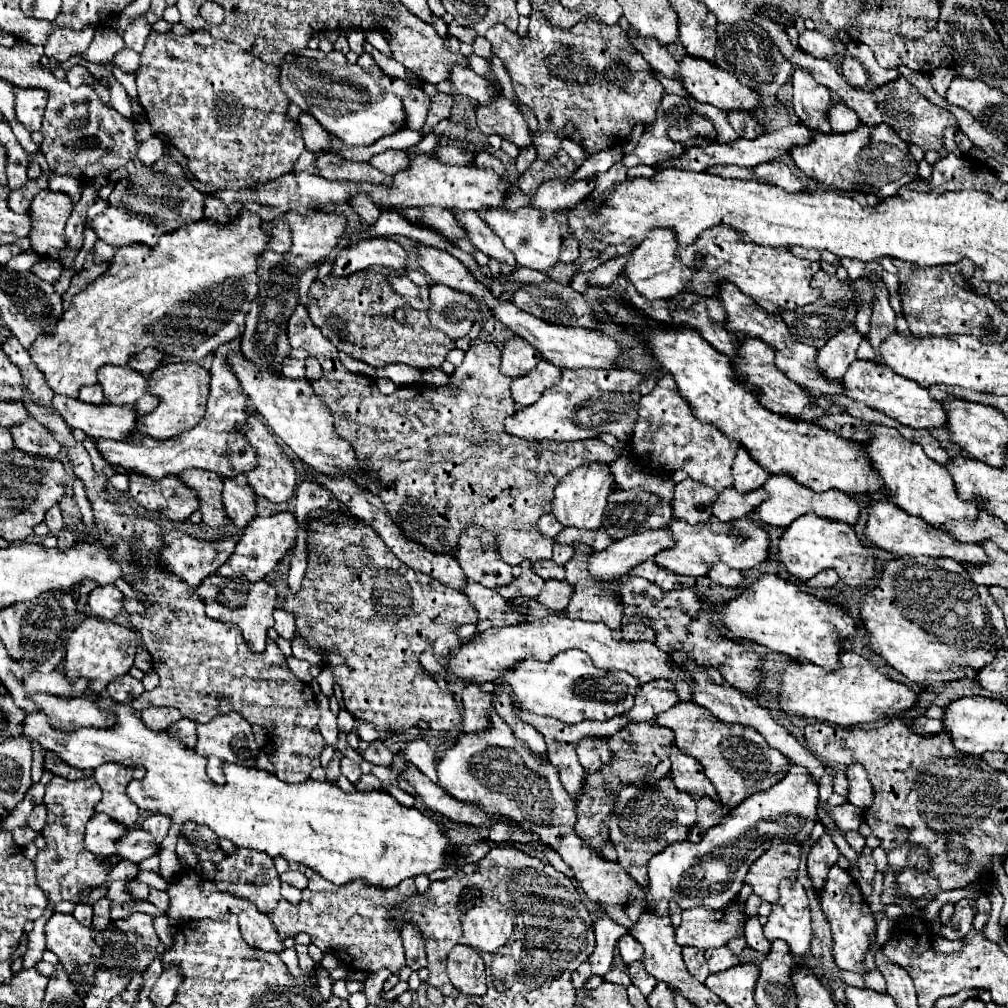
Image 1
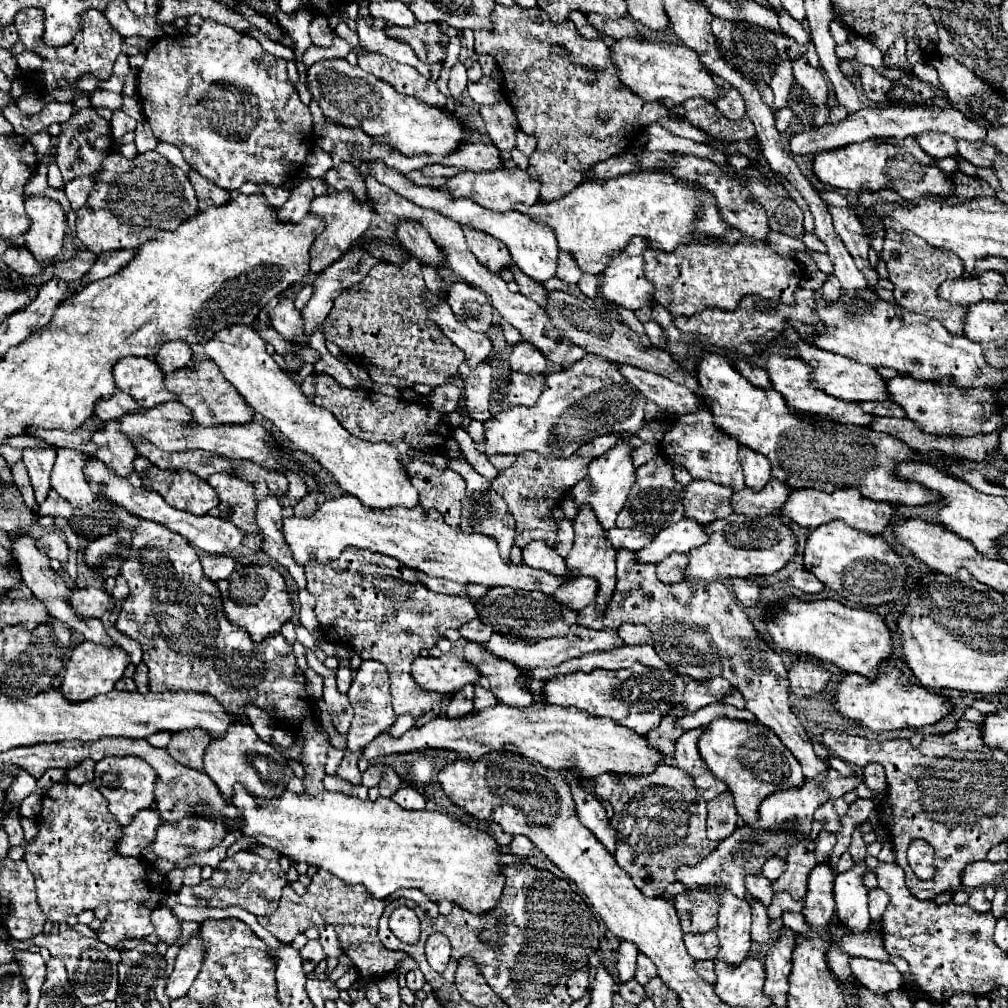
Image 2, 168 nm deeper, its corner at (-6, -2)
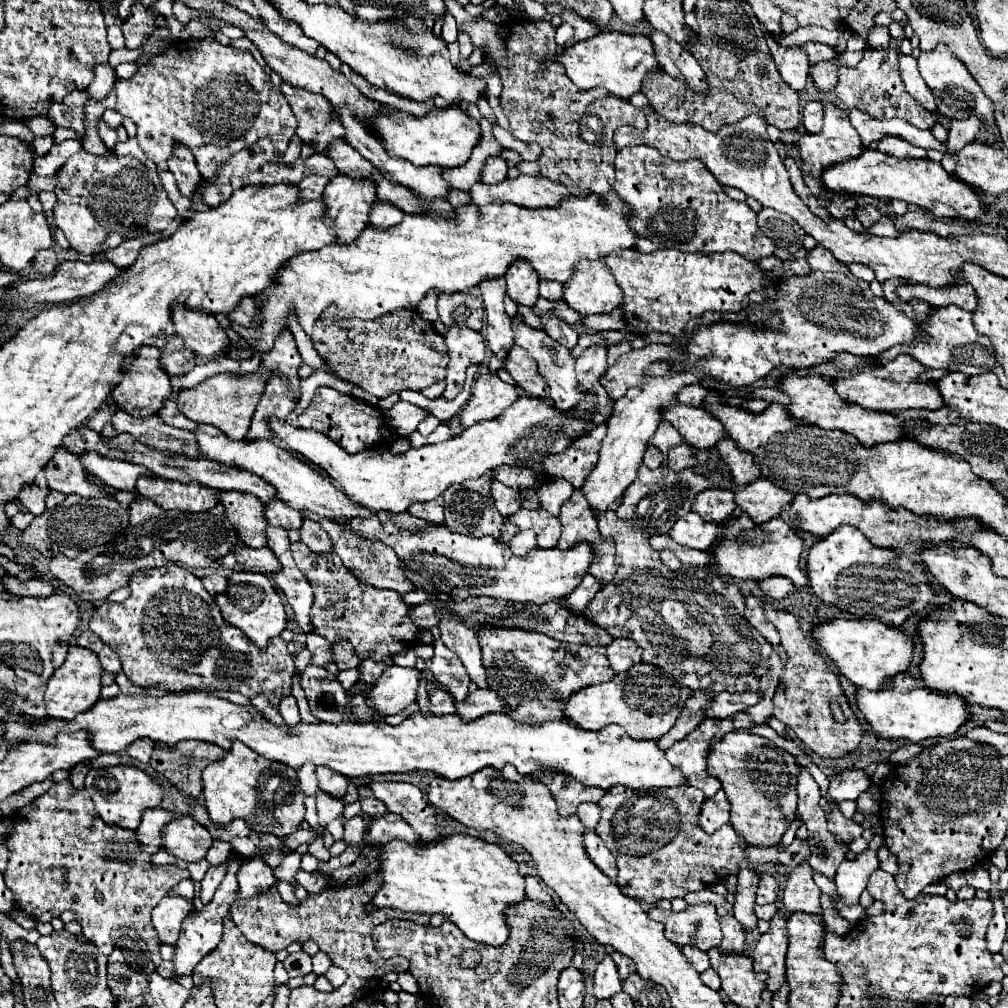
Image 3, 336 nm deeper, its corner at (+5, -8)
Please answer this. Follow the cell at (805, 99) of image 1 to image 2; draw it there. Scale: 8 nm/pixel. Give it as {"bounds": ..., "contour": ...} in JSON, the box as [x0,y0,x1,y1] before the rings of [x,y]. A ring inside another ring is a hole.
{"bounds":[793,58,829,126],"contour":[[[799,58],[793,62],[793,76],[811,100],[815,126],[823,126],[827,122],[827,114],[829,114],[829,104],[827,104],[829,88],[827,88],[823,72],[819,68],[811,68],[805,58]]]}

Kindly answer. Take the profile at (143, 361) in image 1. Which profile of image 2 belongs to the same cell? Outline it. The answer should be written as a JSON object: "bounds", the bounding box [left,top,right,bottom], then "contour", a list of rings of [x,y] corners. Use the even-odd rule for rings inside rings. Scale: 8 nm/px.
{"bounds":[153,340,191,374],"contour":[[[177,340],[177,342],[165,342],[161,346],[161,350],[157,352],[157,356],[153,358],[155,364],[165,372],[165,374],[171,374],[179,368],[185,368],[191,360],[191,350],[185,342]]]}

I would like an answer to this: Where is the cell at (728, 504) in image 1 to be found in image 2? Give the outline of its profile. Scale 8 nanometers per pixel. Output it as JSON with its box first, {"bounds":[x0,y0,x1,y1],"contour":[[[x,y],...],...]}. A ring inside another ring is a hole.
{"bounds":[731,478,791,518],"contour":[[[771,478],[769,484],[761,492],[754,492],[747,487],[736,492],[731,500],[731,506],[735,514],[743,514],[747,518],[767,516],[767,514],[775,514],[781,510],[789,492],[791,488],[785,482]]]}

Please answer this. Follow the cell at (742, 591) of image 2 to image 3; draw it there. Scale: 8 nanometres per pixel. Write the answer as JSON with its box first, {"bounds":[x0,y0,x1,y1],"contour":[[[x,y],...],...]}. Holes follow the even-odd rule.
{"bounds":[746,596,780,644],"contour":[[[748,596],[746,598],[746,620],[770,642],[770,644],[780,644],[780,636],[774,628],[774,624],[770,624],[764,616],[764,610],[762,610],[762,604],[758,602],[758,598],[754,596]]]}

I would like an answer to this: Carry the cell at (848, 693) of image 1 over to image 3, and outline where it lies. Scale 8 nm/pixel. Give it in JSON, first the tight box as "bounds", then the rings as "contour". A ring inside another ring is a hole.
{"bounds":[858,674,970,742],"contour":[[[896,674],[890,688],[870,692],[858,688],[858,706],[872,730],[882,738],[906,738],[910,742],[922,742],[936,736],[952,736],[956,730],[970,720],[970,708],[956,694],[942,694],[928,690],[922,678],[912,678],[908,674]]]}

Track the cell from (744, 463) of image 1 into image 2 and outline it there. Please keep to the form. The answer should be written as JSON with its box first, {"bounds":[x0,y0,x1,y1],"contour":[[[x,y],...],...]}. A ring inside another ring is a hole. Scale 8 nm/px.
{"bounds":[739,446,771,492],"contour":[[[747,446],[739,448],[739,462],[743,466],[745,486],[755,492],[763,490],[763,486],[771,480],[771,462]]]}

